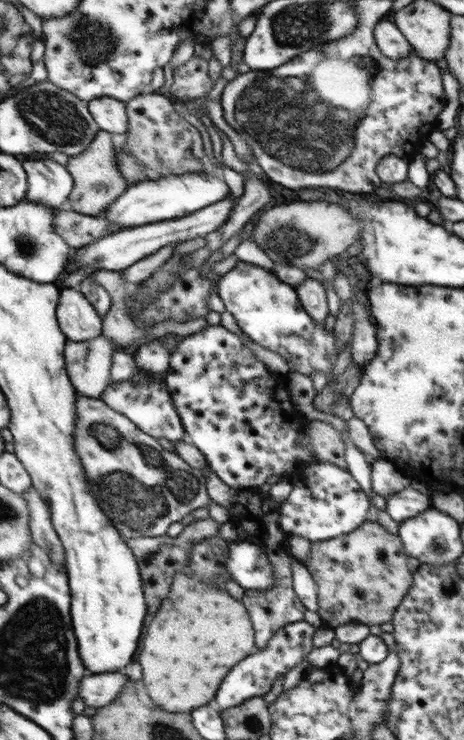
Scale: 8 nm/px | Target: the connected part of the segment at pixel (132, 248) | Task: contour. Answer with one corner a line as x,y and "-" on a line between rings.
227,195
214,205
205,206
205,208
190,213
182,218
175,218
171,221
160,221
151,225
125,229
117,234
109,234
93,244
83,246
70,255
67,268
87,268
93,267
96,270
125,271
140,260
143,260
151,254
155,254
159,248
169,246
169,244
178,244
187,240
193,240
196,237
204,237
208,233
215,231
219,225
223,225
229,212
233,211
237,199

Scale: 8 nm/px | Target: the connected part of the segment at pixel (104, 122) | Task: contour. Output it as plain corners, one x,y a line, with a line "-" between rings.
103,97
90,101
90,111
101,130
113,134
125,134
130,129
127,102
117,98

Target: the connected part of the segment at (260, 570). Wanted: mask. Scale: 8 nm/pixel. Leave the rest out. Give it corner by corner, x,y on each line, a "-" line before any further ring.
247,540
228,542
224,566
242,589
265,592
274,586
272,566
266,554

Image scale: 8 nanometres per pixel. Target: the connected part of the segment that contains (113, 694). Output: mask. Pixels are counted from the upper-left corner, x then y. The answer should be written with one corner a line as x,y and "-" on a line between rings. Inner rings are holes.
122,671
88,674
82,680
79,700
85,702
87,707
94,707
96,710
110,706
121,696
128,680
129,678

